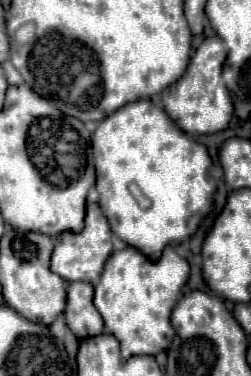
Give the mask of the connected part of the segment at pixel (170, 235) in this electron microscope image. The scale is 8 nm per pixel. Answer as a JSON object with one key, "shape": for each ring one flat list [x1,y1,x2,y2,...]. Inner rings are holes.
{"shape":[[151,100,129,102,99,122,91,138,91,148,97,170,99,206,105,210,113,234,127,246,133,246,147,258,153,258,153,262,161,258,165,246,189,240,197,232,201,220,211,212,217,184,211,180,211,158,207,148,183,130,177,130,165,110]]}

